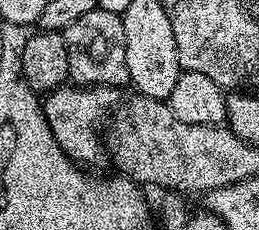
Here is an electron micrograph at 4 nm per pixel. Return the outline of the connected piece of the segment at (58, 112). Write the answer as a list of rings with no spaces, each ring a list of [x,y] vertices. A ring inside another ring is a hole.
[[[66,84],[57,90],[50,90],[44,95],[45,119],[59,148],[63,148],[63,152],[68,156],[70,162],[85,167],[95,165],[100,160],[101,154],[103,158],[103,127],[110,121],[114,111],[118,109],[117,94],[118,91],[112,86]]]

